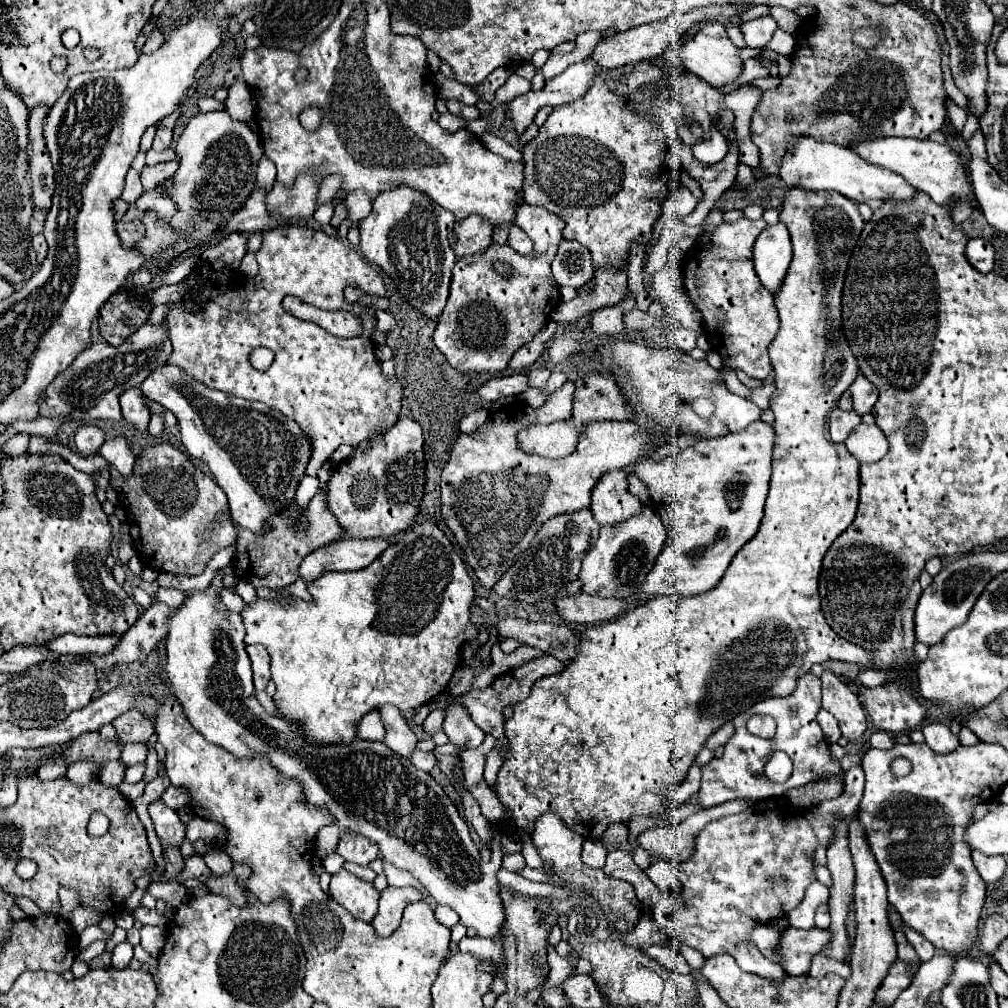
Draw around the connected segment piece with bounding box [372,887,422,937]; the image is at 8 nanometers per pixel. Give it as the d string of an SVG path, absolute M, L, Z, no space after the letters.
M386 887L380 893L380 909L372 921L376 933L384 937L392 935L402 919L404 907L416 901L422 901L422 895L414 887Z

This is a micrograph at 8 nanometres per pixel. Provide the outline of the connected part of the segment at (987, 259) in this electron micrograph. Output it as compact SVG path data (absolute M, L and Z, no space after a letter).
M970 239L966 257L970 265L980 273L990 273L994 267L994 247L986 239Z

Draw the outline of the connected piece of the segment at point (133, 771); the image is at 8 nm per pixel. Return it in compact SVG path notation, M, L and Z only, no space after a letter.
M140 763L140 765L132 765L132 767L126 769L124 781L126 781L126 783L138 783L138 781L142 779L142 775L144 775L144 763Z

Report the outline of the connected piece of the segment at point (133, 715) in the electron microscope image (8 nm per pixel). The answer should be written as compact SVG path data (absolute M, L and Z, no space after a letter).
M136 709L120 715L118 719L114 719L112 725L114 725L116 735L118 735L122 745L126 745L126 743L148 743L150 737L154 735L154 723L150 723L150 719Z

